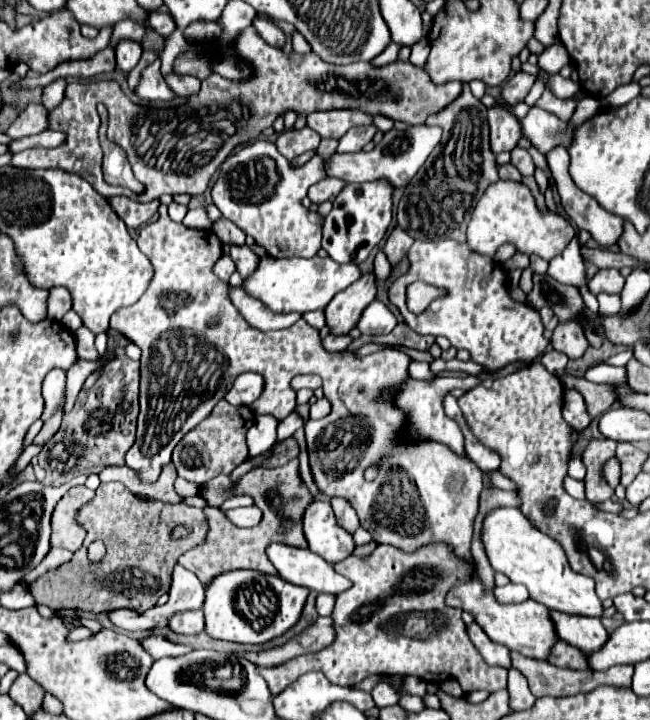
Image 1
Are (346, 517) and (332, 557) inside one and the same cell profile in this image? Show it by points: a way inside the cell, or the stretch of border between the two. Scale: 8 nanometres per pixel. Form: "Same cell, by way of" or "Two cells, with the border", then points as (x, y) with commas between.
Two cells, with the border (329, 499), (333, 511), (335, 512), (337, 523), (341, 525), (342, 528), (345, 528), (347, 529), (347, 531), (353, 533)

